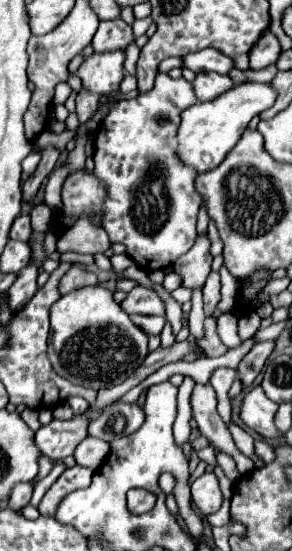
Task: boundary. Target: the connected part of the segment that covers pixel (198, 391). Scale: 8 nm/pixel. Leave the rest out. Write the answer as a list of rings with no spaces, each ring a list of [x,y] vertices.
[[[196,384],[190,402],[192,402],[192,416],[198,424],[198,430],[210,442],[210,446],[220,450],[220,452],[226,452],[228,456],[232,456],[240,474],[252,472],[254,470],[252,460],[248,460],[240,450],[236,450],[236,444],[234,444],[226,424],[222,422],[222,418],[216,412],[216,392],[214,392],[214,388]]]

